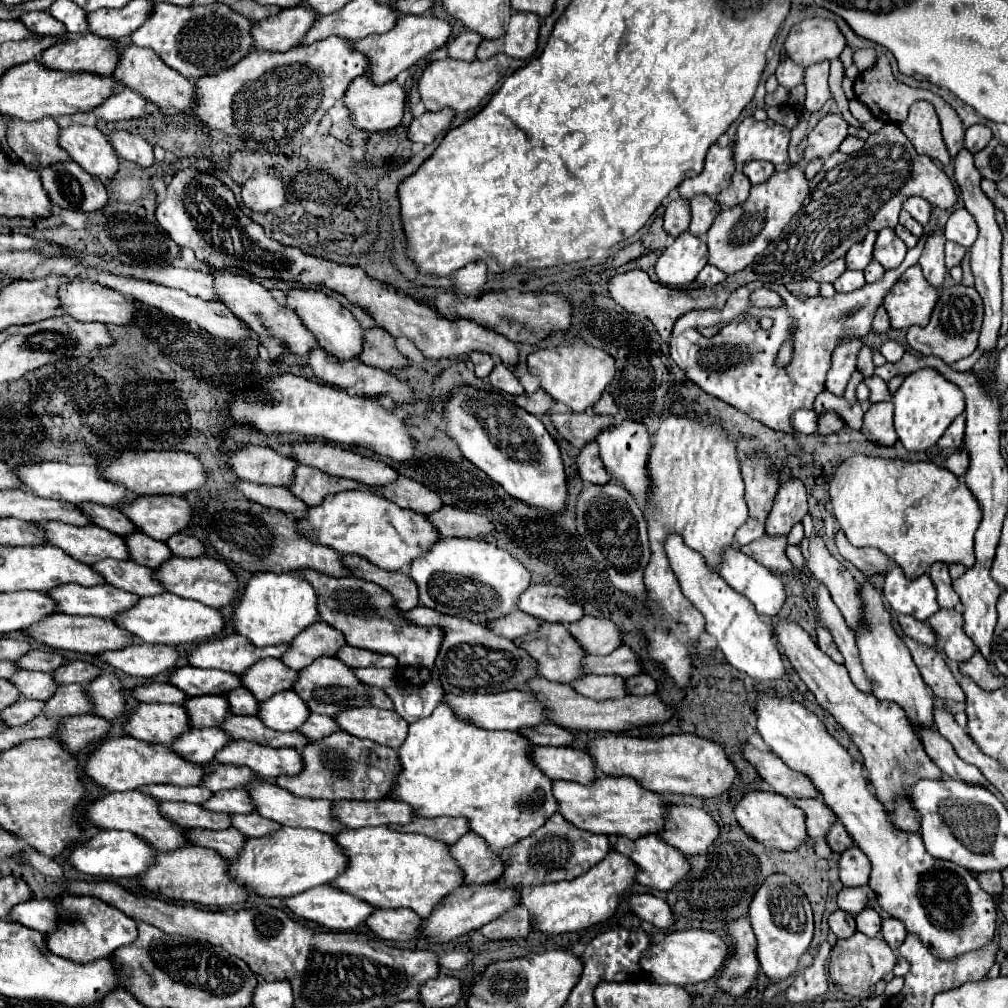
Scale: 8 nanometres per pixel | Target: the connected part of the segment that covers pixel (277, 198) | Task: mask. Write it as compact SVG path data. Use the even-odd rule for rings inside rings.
M257 175L241 185L241 201L251 211L273 211L285 203L283 181L271 175Z

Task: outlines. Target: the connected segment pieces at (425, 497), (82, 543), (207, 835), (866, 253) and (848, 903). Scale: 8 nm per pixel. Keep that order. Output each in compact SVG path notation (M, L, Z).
M399 475L397 481L393 481L393 483L375 487L375 491L399 507L411 509L411 511L423 513L423 515L429 515L443 505L435 491L431 491L431 489L423 487L421 483L407 479L403 475Z
M39 521L35 523L45 533L45 543L63 549L73 559L93 565L103 559L129 559L123 537L101 529L97 525L67 525L61 521Z
M185 829L183 831L187 841L199 847L207 847L217 851L221 857L233 861L239 855L239 849L243 847L243 833L237 829L223 829L223 831L209 831L209 829Z
M871 231L871 233L867 233L867 237L859 245L853 245L847 251L847 257L845 257L847 269L859 269L859 271L863 271L869 265L869 261L873 259L875 239L877 239L877 233Z
M863 885L863 887L843 887L839 893L837 893L837 905L839 909L851 913L851 915L857 915L861 913L865 907L869 907L869 903L875 899L875 893Z

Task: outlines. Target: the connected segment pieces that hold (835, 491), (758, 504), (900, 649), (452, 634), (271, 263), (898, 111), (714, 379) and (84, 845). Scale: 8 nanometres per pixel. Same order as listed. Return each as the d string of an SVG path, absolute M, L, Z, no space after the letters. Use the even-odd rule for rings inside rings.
M853 455L837 467L829 493L833 513L849 543L855 547L875 547L883 551L905 571L909 579L921 577L933 563L939 561L947 565L961 563L965 567L975 563L973 535L983 519L983 513L979 501L967 485L945 467L935 463L907 463L901 459Z
M747 457L741 465L745 479L745 503L749 507L749 519L735 533L737 545L747 545L765 535L765 521L769 517L775 493L779 489L777 471L769 469L763 457Z
M881 575L871 577L869 579L871 585L861 587L861 597L863 597L863 603L865 603L863 615L867 617L867 625L857 633L857 647L859 647L859 653L861 653L865 675L873 683L873 695L877 699L893 701L893 703L901 705L913 727L929 729L929 727L933 727L933 711L935 711L933 695L929 693L925 681L921 679L921 673L919 673L917 665L913 663L909 649L905 647L905 643L895 633L895 629L891 625L891 615L883 607L881 591L873 587L879 579L881 579Z
M415 607L403 613L401 617L421 627L439 627L445 631L443 645L435 659L435 667L441 685L447 693L475 695L475 693L499 693L509 689L523 689L527 681L537 675L537 663L521 647L517 647L509 639L495 635L485 625L477 625L459 617L447 617L427 607Z
M181 169L167 187L167 197L157 205L157 221L169 233L169 237L179 245L195 253L199 261L211 265L211 269L243 269L253 277L269 277L281 281L301 281L307 287L325 285L327 289L341 293L349 303L367 311L377 327L385 329L393 337L407 337L417 345L417 349L429 359L459 357L471 351L481 351L489 355L499 355L501 363L515 367L519 361L517 345L505 339L503 335L485 329L469 319L447 319L439 315L431 305L419 303L413 297L401 295L395 287L367 277L361 267L339 265L321 257L303 253L297 247L281 245L279 241L265 235L263 227L245 217L239 211L235 195L215 177L191 169Z
M879 55L877 63L873 69L861 73L857 79L855 79L855 97L869 107L869 111L873 113L875 119L881 119L885 123L903 123L907 119L907 111L909 107L915 103L915 101L929 101L933 103L933 107L937 109L937 115L939 115L939 121L941 125L953 125L953 159L955 155L959 153L959 149L963 149L963 135L965 135L965 129L963 129L963 123L959 119L959 115L953 111L953 107L949 103L945 103L939 95L927 91L927 89L915 89L915 87L907 87L903 83L899 83L895 77L893 77L893 71L891 71L891 65L889 65L889 59L885 55Z
M927 233L917 241L913 249L907 251L905 261L887 271L883 279L875 283L863 285L863 289L851 293L835 293L835 297L795 297L783 285L765 285L761 281L753 281L745 287L739 287L727 301L723 311L689 311L677 319L673 333L669 337L671 357L673 361L685 371L687 379L699 385L705 393L733 405L735 409L747 413L755 421L767 425L769 429L795 433L791 423L791 415L797 409L813 409L817 395L825 389L825 377L831 367L831 353L839 345L843 337L865 337L871 331L871 321L875 311L881 307L883 297L889 293L895 281L903 275L905 269L915 265L921 257L923 245L927 241ZM767 287L781 297L779 307L759 309L751 305L749 295L759 289ZM751 313L753 319L749 321L735 321L739 315ZM771 317L773 327L769 331L761 329L759 319ZM717 323L725 323L719 335L707 339L699 333L701 327L711 327ZM793 333L793 357L787 367L777 367L777 351L781 349L783 341Z
M99 831L97 835L81 841L69 853L67 861L79 873L93 877L135 877L155 861L155 855L157 851L151 845L129 831Z

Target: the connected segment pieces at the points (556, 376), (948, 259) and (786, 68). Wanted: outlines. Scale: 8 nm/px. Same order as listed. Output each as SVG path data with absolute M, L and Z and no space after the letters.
M567 345L555 349L541 349L527 359L531 375L541 381L541 387L559 403L569 405L575 413L583 413L599 401L607 385L615 379L615 361L601 349L589 345Z
M947 241L947 245L945 245L945 263L947 263L947 269L959 265L965 253L967 253L967 249L963 245L953 243L953 241Z
M783 59L781 63L779 63L779 67L777 67L777 71L775 71L775 77L777 77L777 81L779 81L779 85L783 85L785 89L793 89L793 87L797 87L797 85L801 85L803 83L803 67L799 67L799 65L795 65L793 61L789 61L789 59Z

